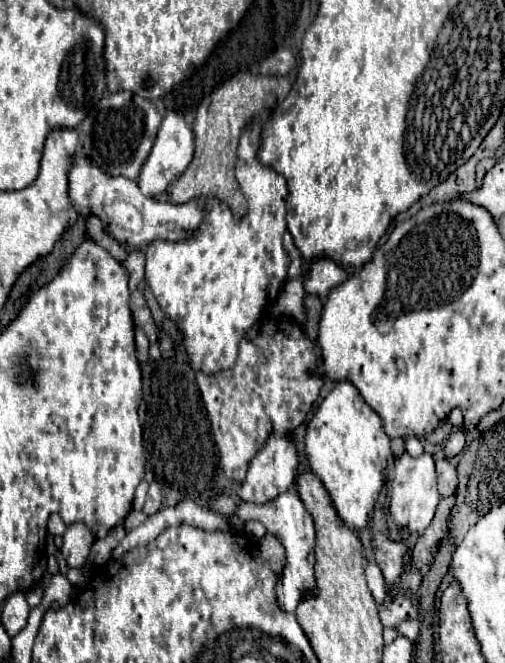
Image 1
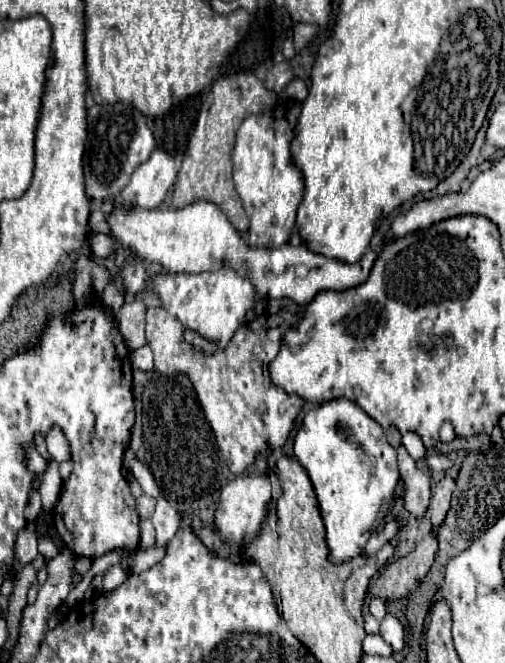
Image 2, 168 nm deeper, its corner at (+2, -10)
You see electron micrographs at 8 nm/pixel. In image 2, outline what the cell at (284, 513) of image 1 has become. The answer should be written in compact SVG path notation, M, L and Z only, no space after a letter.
M112 566L106 570L104 574L104 592L112 592L114 588L118 588L124 580L126 580L126 572L120 566Z

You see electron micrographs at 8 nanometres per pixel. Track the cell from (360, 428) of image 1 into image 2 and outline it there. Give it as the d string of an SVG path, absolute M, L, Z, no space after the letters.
M336 398L330 400L310 412L306 412L296 436L294 436L294 454L298 462L306 468L318 508L326 526L326 546L328 546L328 556L332 564L342 564L340 560L352 560L358 556L366 544L366 534L370 532L372 524L376 522L376 516L382 508L384 500L392 500L396 484L400 480L398 474L398 464L396 464L396 450L388 444L382 426L372 420L362 408L358 408L352 400L346 398Z

